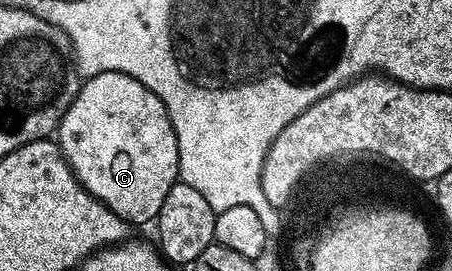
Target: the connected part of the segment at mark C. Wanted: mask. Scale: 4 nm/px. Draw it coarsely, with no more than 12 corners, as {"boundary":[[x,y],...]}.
{"boundary":[[131,75],[84,78],[55,140],[133,227],[179,180],[167,107]]}

